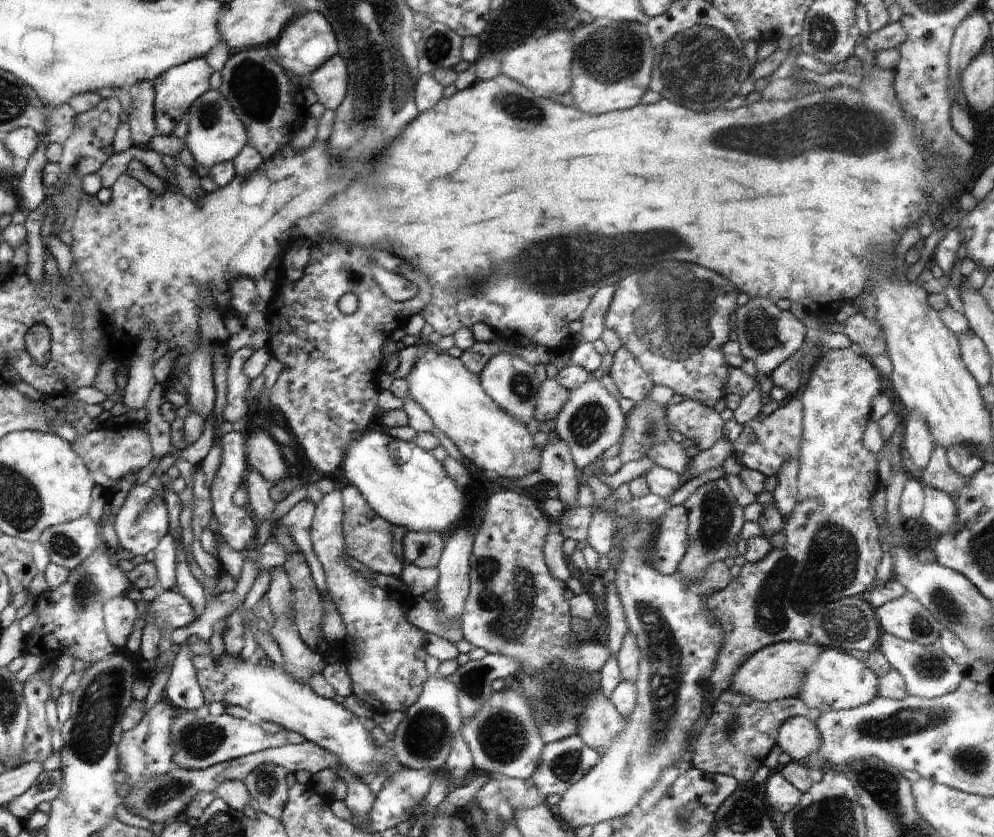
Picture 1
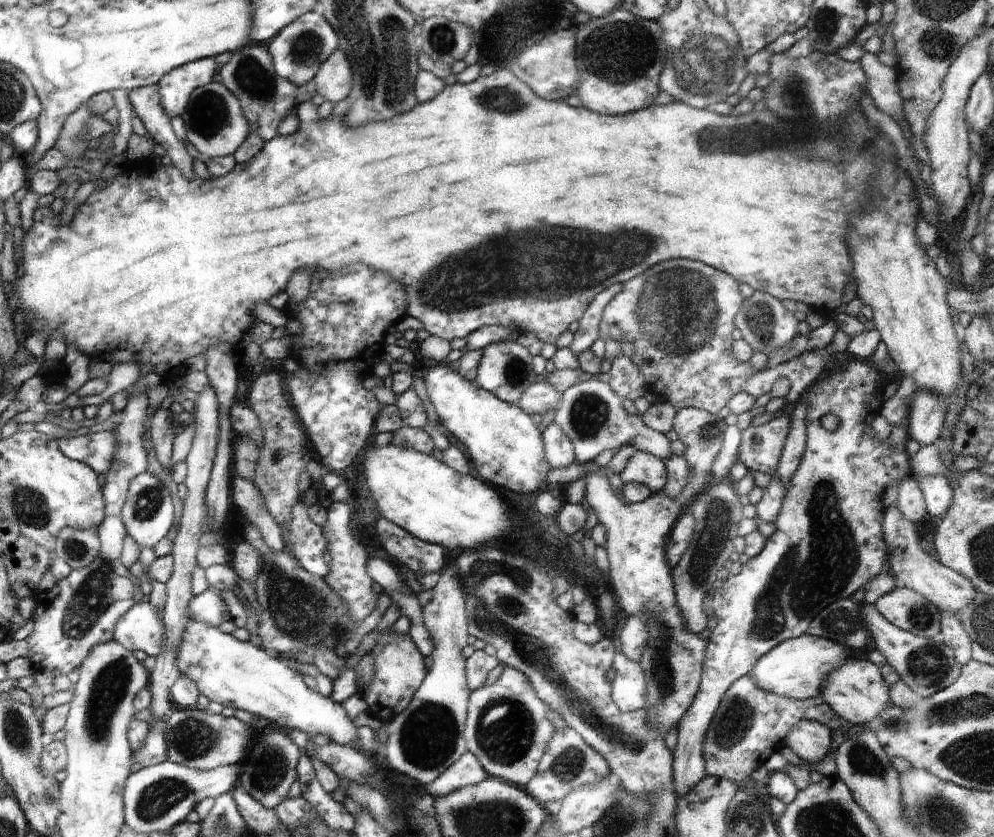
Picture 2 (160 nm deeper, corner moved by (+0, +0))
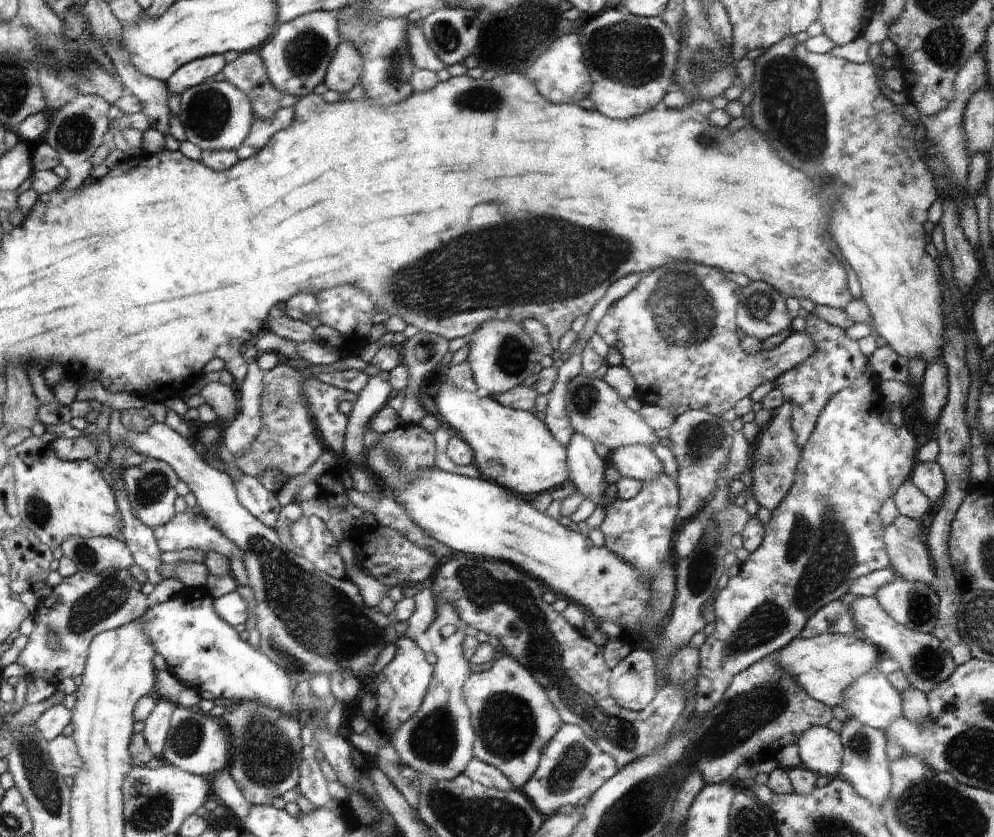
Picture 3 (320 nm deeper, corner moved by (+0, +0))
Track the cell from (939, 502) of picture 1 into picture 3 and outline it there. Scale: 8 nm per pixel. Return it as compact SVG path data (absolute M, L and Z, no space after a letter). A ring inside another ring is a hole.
M937 462L916 463L910 479L931 503L940 500L946 492L945 476L942 467Z

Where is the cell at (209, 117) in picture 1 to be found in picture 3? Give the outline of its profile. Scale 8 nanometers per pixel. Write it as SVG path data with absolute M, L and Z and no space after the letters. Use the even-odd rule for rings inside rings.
M210 78L181 94L180 122L186 129L186 141L204 150L236 151L249 137L254 121L249 96L222 79Z

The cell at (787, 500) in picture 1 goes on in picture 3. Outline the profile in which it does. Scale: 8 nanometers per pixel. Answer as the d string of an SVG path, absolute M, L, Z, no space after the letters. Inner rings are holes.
M808 313L805 320L808 324L805 332L812 336L816 350L804 362L800 362L798 366L794 366L775 380L775 385L782 391L785 400L792 402L790 422L794 431L794 440L800 450L806 446L818 415L830 400L830 396L846 386L852 386L852 382L860 378L867 369L871 371L867 358L860 354L858 341L848 338L844 334L844 329L831 326L813 313Z

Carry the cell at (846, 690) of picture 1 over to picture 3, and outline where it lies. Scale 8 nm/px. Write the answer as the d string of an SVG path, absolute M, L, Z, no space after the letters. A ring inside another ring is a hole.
M878 670L866 672L858 678L854 678L854 682L850 682L844 694L842 694L842 702L840 706L844 708L849 718L858 720L860 724L874 728L875 730L886 731L890 724L896 718L903 717L902 698L894 686L890 685L887 678L884 677Z

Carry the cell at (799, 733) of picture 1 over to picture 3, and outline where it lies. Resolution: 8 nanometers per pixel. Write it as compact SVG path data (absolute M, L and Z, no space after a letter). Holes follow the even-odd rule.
M812 726L800 734L796 746L803 767L816 776L834 778L839 775L843 746L836 726Z

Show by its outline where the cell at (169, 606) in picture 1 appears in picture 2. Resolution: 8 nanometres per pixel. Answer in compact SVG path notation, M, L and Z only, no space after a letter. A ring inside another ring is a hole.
M208 590L188 602L188 618L206 625L220 626L232 620L227 603L217 590Z

